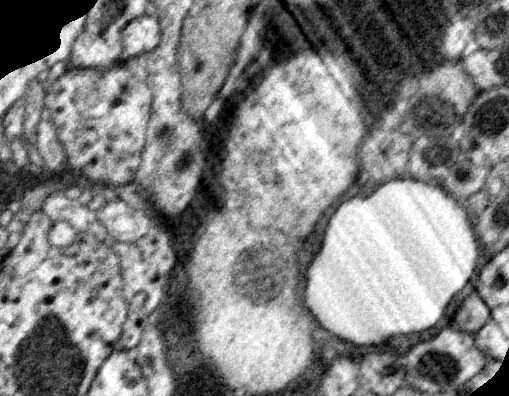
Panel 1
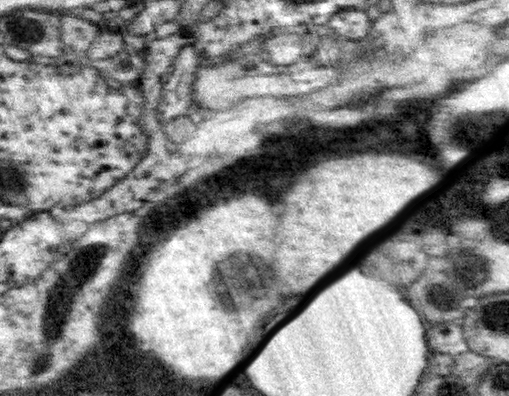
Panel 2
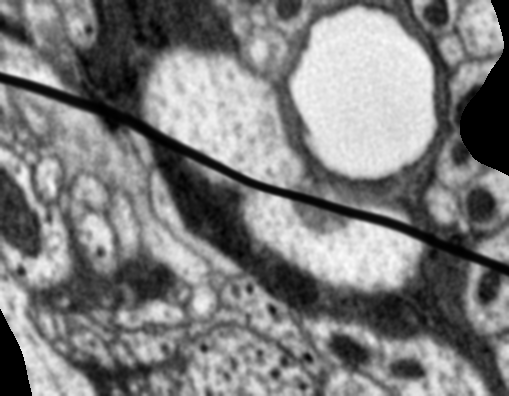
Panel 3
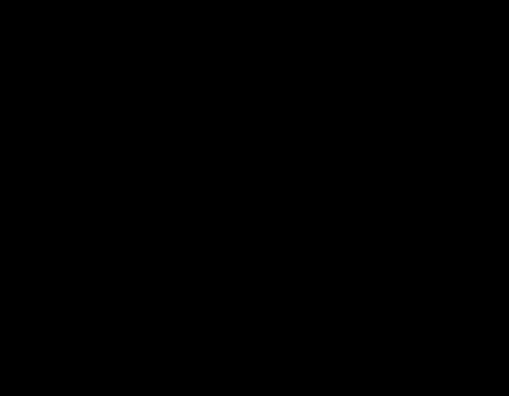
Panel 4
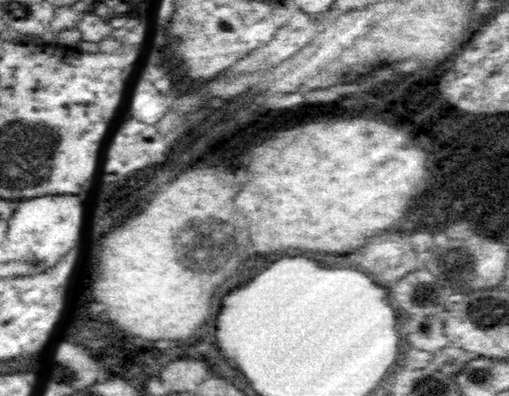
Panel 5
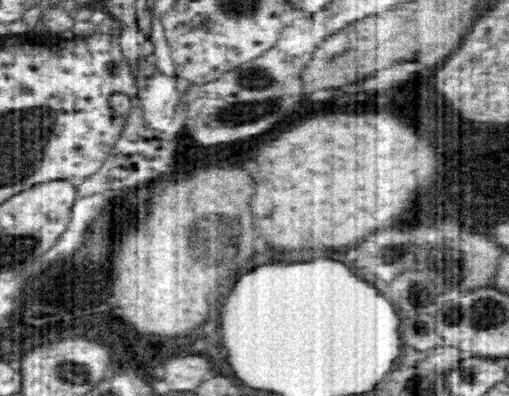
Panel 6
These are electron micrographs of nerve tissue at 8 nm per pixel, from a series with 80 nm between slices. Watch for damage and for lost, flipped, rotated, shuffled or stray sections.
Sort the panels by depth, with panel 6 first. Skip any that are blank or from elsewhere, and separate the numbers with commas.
6, 1, 5, 3, 2

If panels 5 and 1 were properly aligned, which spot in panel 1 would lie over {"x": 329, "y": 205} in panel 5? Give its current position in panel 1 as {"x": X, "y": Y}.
{"x": 315, "y": 158}

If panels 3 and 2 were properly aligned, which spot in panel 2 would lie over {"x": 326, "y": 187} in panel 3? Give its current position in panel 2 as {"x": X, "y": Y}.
{"x": 270, "y": 299}

